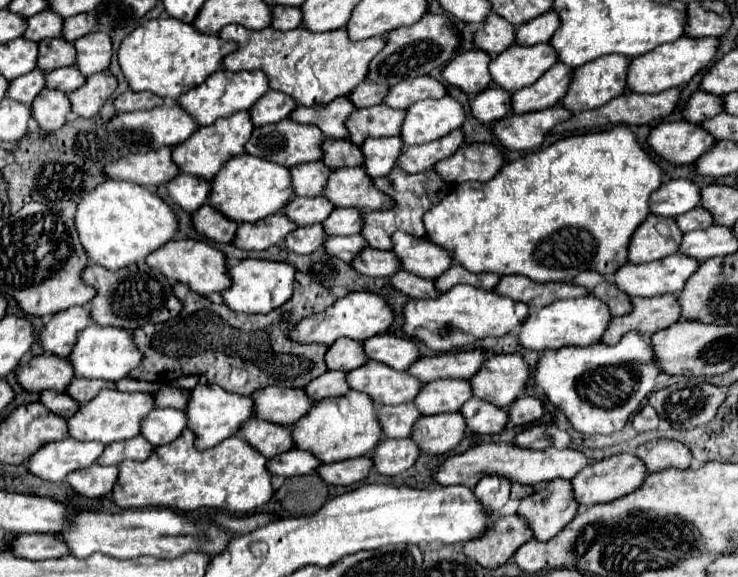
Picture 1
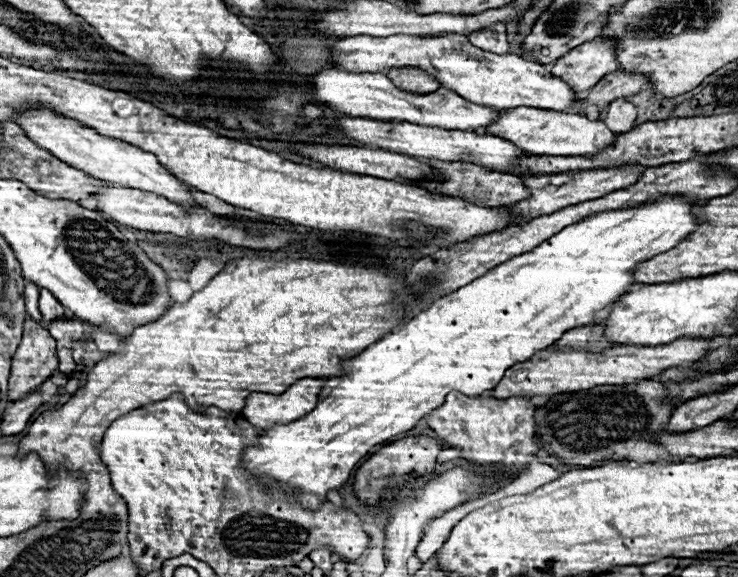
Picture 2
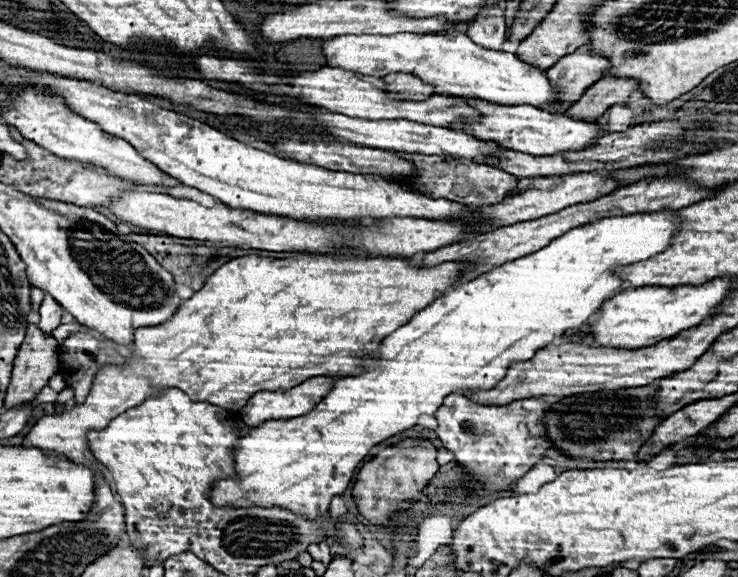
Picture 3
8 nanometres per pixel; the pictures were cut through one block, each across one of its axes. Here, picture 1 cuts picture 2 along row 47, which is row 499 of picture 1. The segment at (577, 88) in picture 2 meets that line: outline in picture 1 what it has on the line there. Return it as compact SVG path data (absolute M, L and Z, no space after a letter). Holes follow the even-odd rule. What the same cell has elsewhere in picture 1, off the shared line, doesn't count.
M622 452L618 456L610 456L600 462L594 462L590 468L584 468L582 472L578 472L576 478L572 478L572 484L574 484L574 492L578 494L578 502L584 506L594 506L602 502L612 502L616 498L634 492L636 488L642 486L646 476L648 476L646 464L642 464L642 460L638 460L636 454Z

